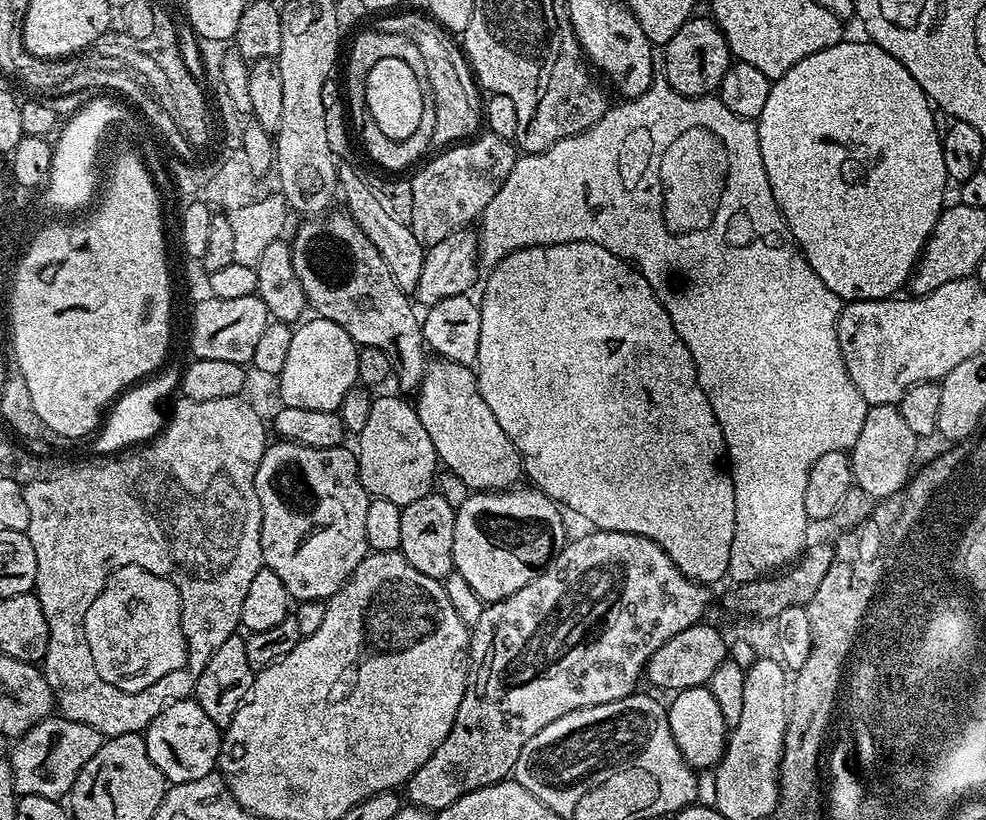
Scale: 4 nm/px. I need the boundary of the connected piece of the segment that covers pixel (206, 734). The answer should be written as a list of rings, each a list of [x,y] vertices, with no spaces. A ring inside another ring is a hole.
[[[195,698],[179,700],[166,706],[166,710],[162,710],[162,714],[150,722],[142,735],[150,754],[150,762],[162,770],[169,785],[194,782],[194,778],[206,778],[217,771],[222,730],[210,722],[206,710],[198,706]]]

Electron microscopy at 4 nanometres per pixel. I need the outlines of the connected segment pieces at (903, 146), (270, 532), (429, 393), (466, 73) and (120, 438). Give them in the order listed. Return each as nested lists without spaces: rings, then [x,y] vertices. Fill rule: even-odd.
[[[841,39],[839,44],[826,46],[826,50],[818,50],[802,58],[802,62],[790,66],[786,74],[772,81],[770,95],[766,98],[766,106],[762,110],[756,129],[762,150],[762,166],[766,166],[766,178],[770,178],[774,202],[786,226],[790,226],[790,234],[794,234],[796,245],[800,247],[800,253],[804,255],[806,262],[810,262],[814,274],[818,274],[818,278],[822,278],[822,282],[826,282],[826,286],[834,290],[834,294],[839,296],[841,301],[887,300],[895,297],[899,293],[896,291],[907,285],[912,269],[920,258],[920,251],[930,238],[940,213],[946,207],[944,187],[949,186],[950,179],[943,161],[942,132],[940,128],[936,129],[937,113],[922,86],[918,86],[918,82],[910,78],[910,70],[906,70],[906,66],[902,66],[898,58],[886,54],[886,50],[882,50],[877,44],[865,42],[863,39],[848,39]]]
[[[277,439],[265,447],[262,462],[258,462],[258,470],[254,474],[254,490],[258,494],[258,502],[262,506],[260,541],[262,542],[264,567],[274,570],[274,574],[278,574],[278,578],[282,578],[282,586],[286,586],[288,595],[293,601],[322,600],[327,602],[346,583],[350,578],[350,574],[364,561],[364,557],[369,555],[370,552],[366,542],[366,510],[368,509],[370,497],[360,481],[355,451],[351,447],[348,448],[348,446],[315,448],[314,446],[302,446],[293,440]]]
[[[433,359],[425,367],[424,376],[414,396],[414,407],[422,426],[426,426],[426,434],[430,434],[430,442],[434,442],[436,459],[447,471],[458,474],[462,482],[466,482],[469,490],[478,492],[499,492],[519,485],[522,480],[520,455],[506,438],[506,430],[498,426],[498,418],[486,406],[486,398],[482,398],[480,387],[476,384],[475,371],[469,365],[450,362],[449,360]]]
[[[404,16],[398,24],[399,31],[411,36],[426,62],[426,75],[430,78],[430,90],[434,90],[434,134],[432,144],[452,146],[475,137],[482,128],[482,92],[476,77],[464,55],[463,47],[454,41],[453,33],[441,28],[435,20],[415,20]]]
[[[179,363],[171,364],[161,367],[156,373],[125,389],[112,402],[92,440],[95,455],[115,455],[126,448],[147,443],[160,432],[164,425],[164,413],[162,414],[160,406],[172,392],[174,394],[179,389],[183,372]]]

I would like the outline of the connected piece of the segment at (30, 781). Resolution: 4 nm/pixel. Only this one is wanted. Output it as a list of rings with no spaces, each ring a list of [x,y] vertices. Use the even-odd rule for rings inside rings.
[[[59,714],[40,720],[26,734],[15,737],[10,753],[14,786],[20,796],[41,796],[60,800],[71,793],[74,782],[86,762],[98,754],[105,737],[94,726],[68,720]]]

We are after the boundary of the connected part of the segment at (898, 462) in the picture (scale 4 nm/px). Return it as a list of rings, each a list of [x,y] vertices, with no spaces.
[[[871,405],[866,414],[866,422],[862,422],[858,442],[854,442],[854,446],[850,449],[855,487],[877,501],[894,495],[896,491],[899,493],[908,484],[910,473],[913,471],[912,459],[916,456],[916,444],[918,438],[914,430],[910,430],[910,426],[902,419],[897,405]]]

